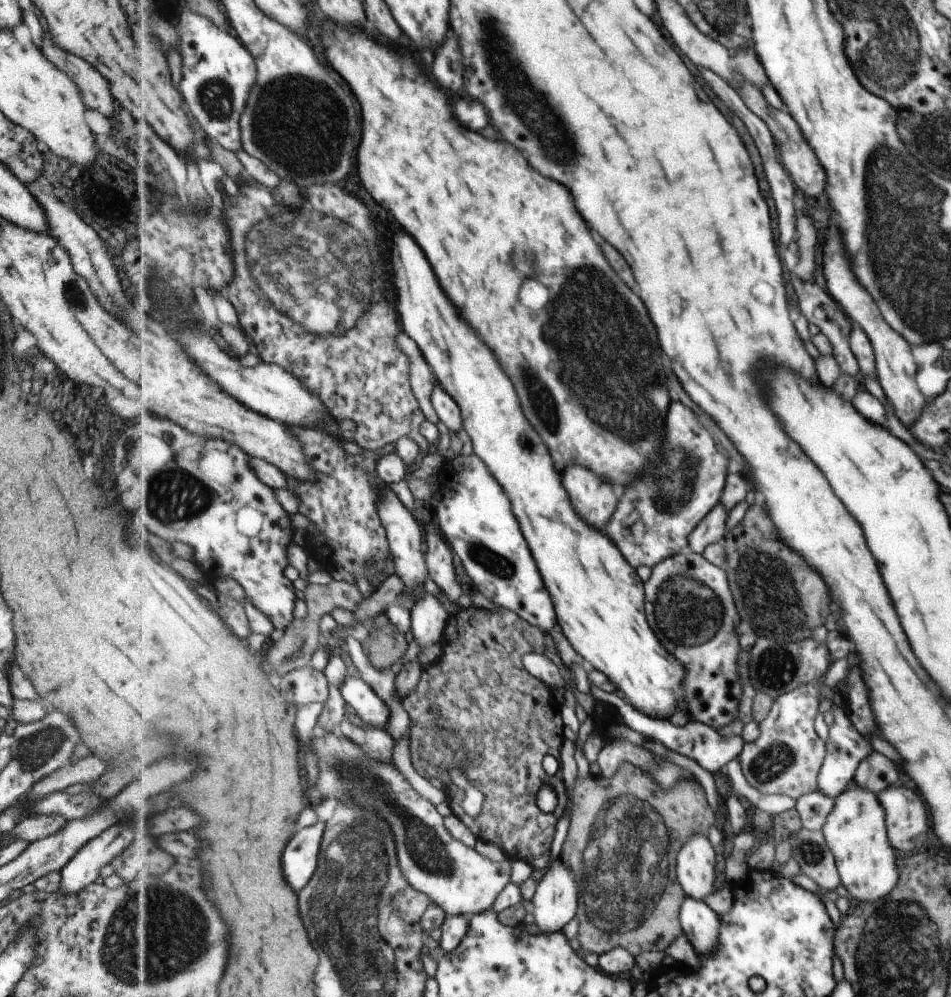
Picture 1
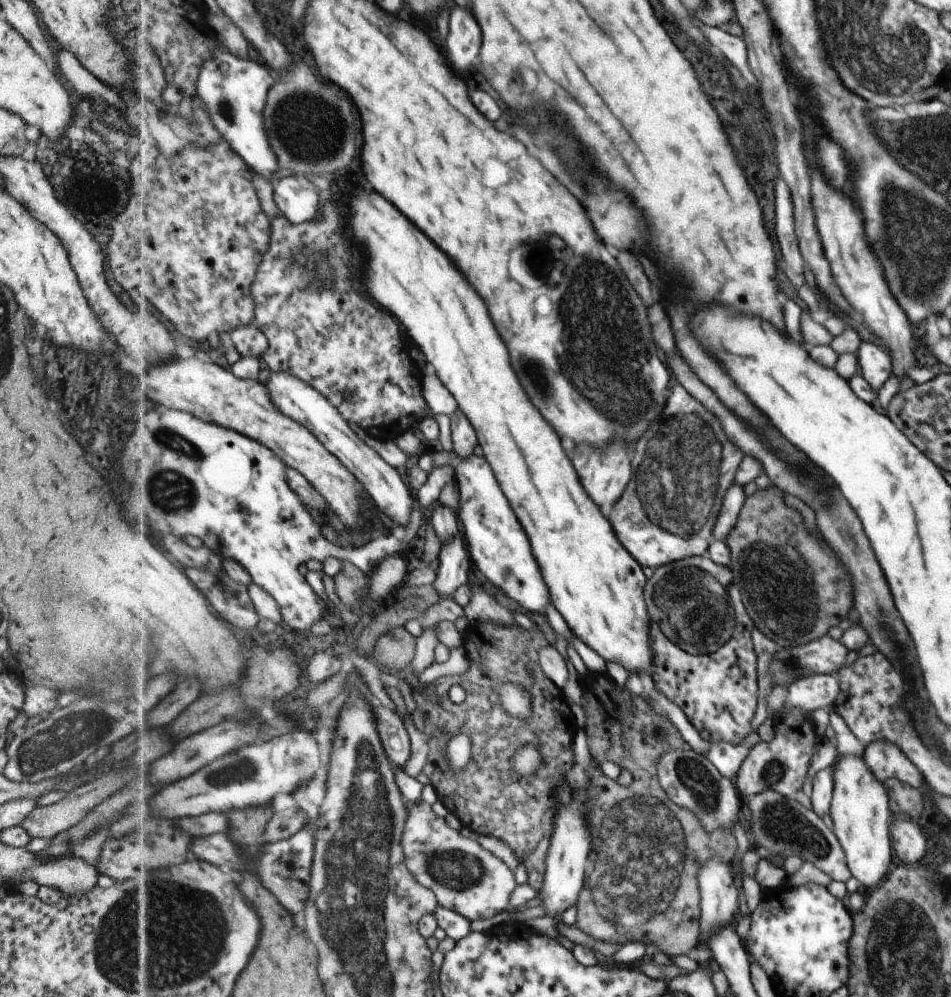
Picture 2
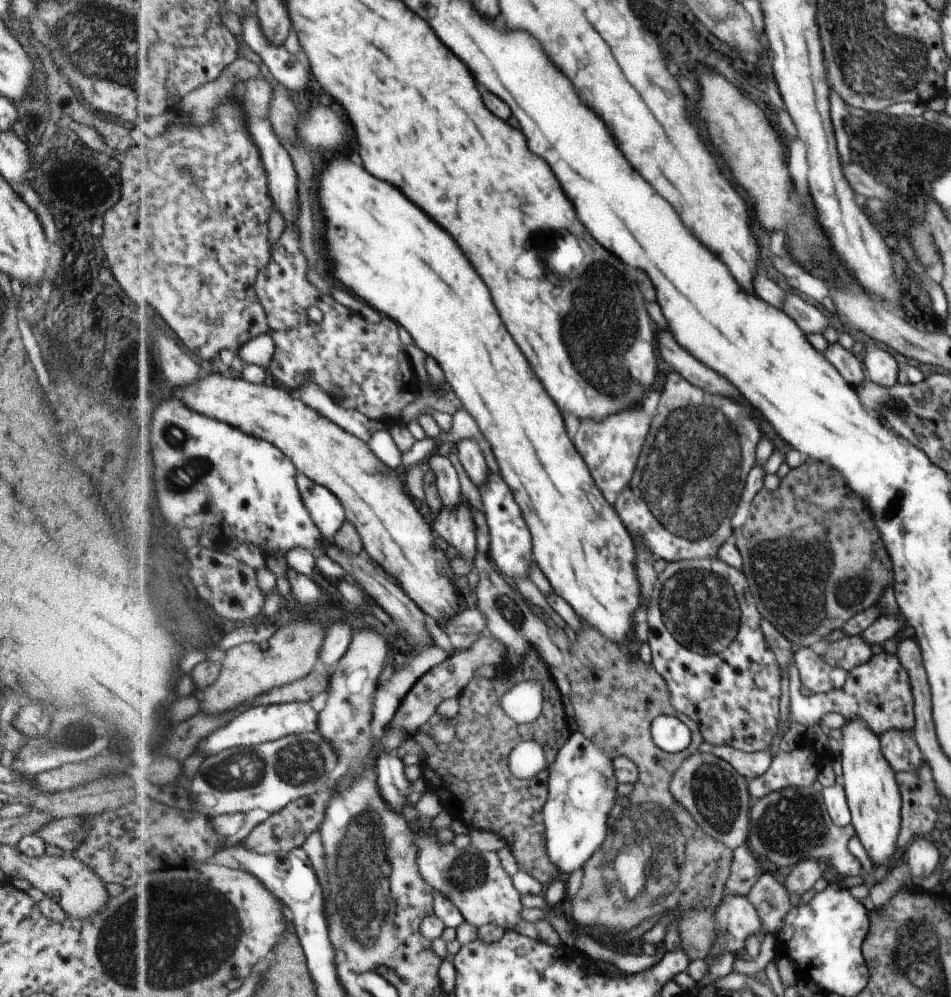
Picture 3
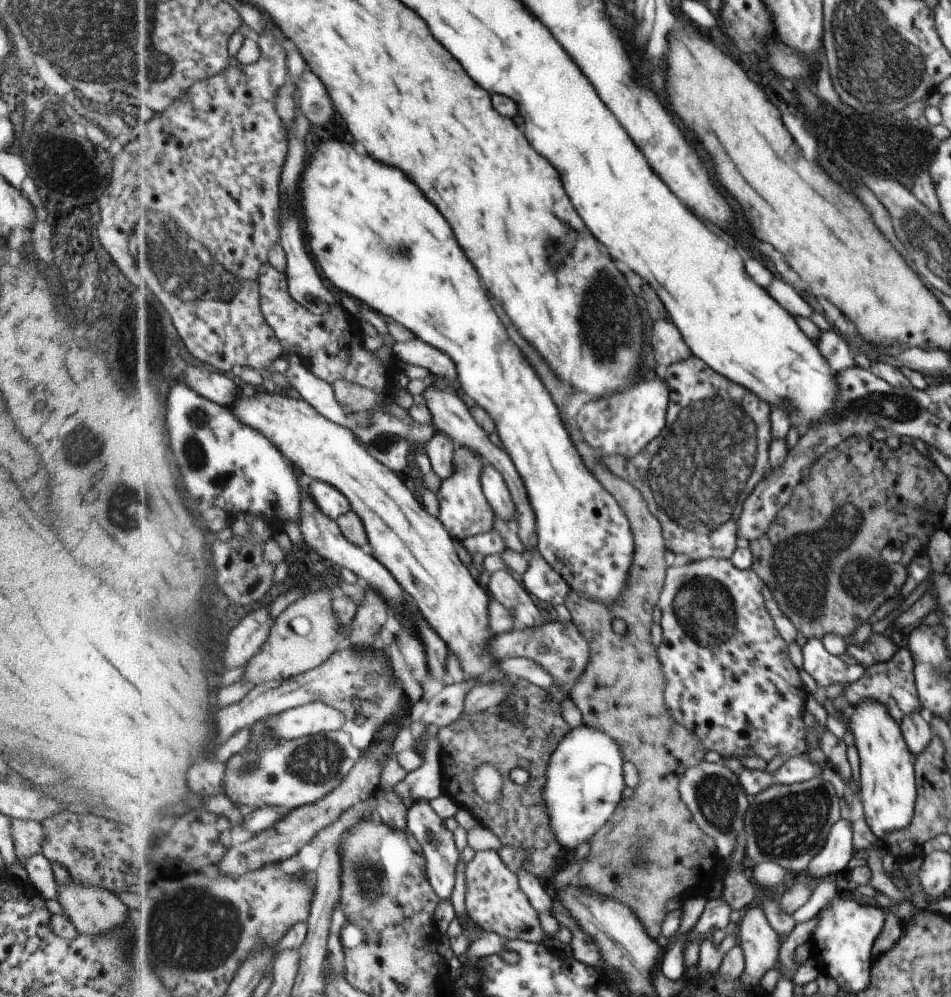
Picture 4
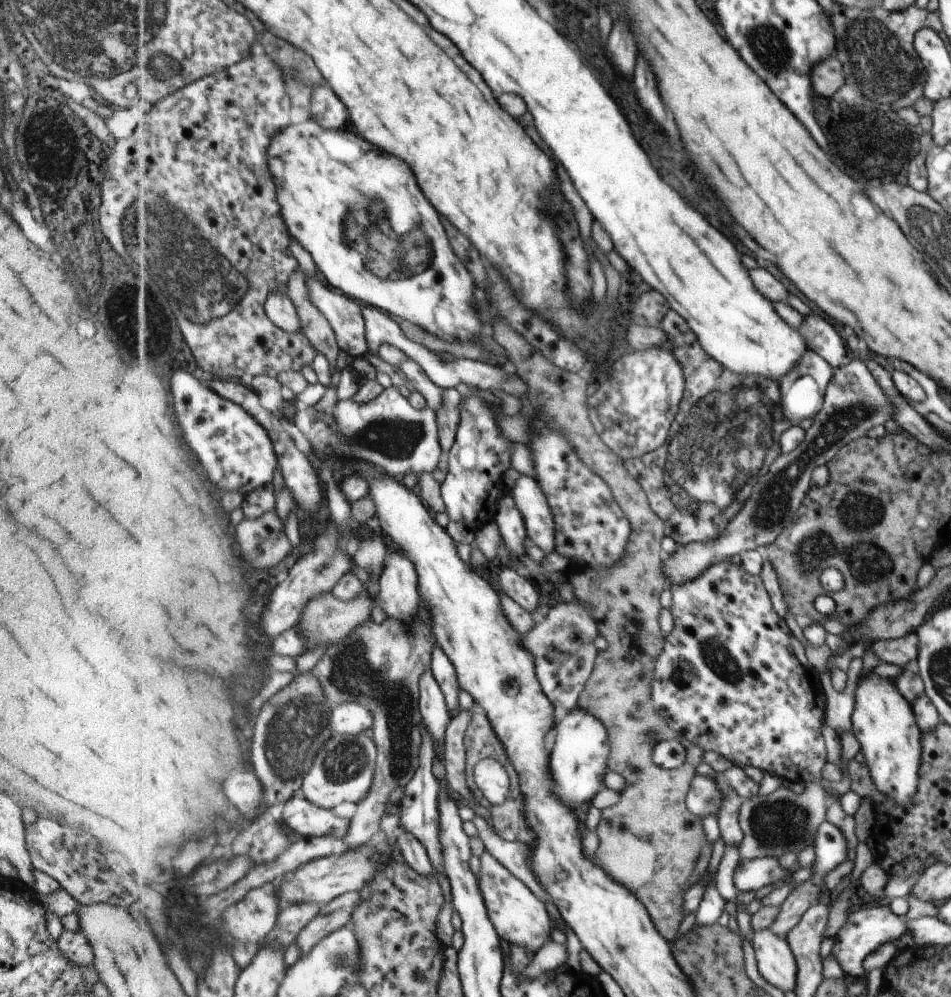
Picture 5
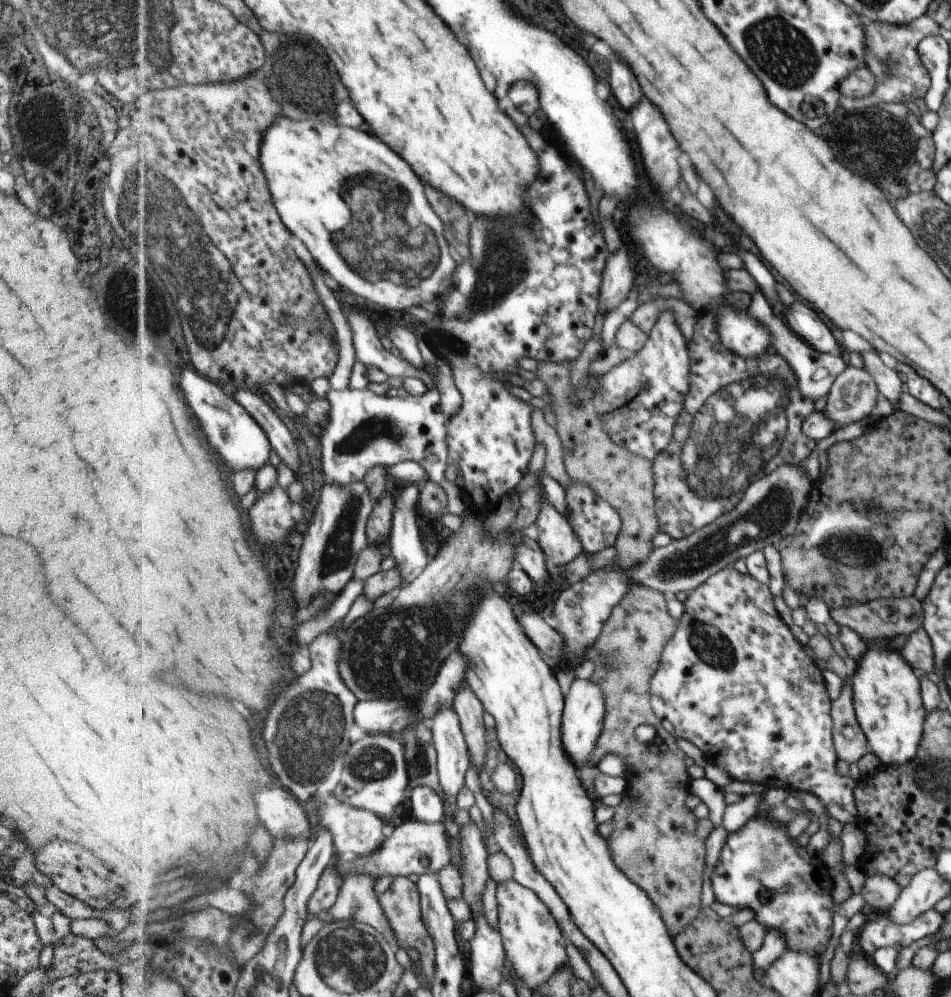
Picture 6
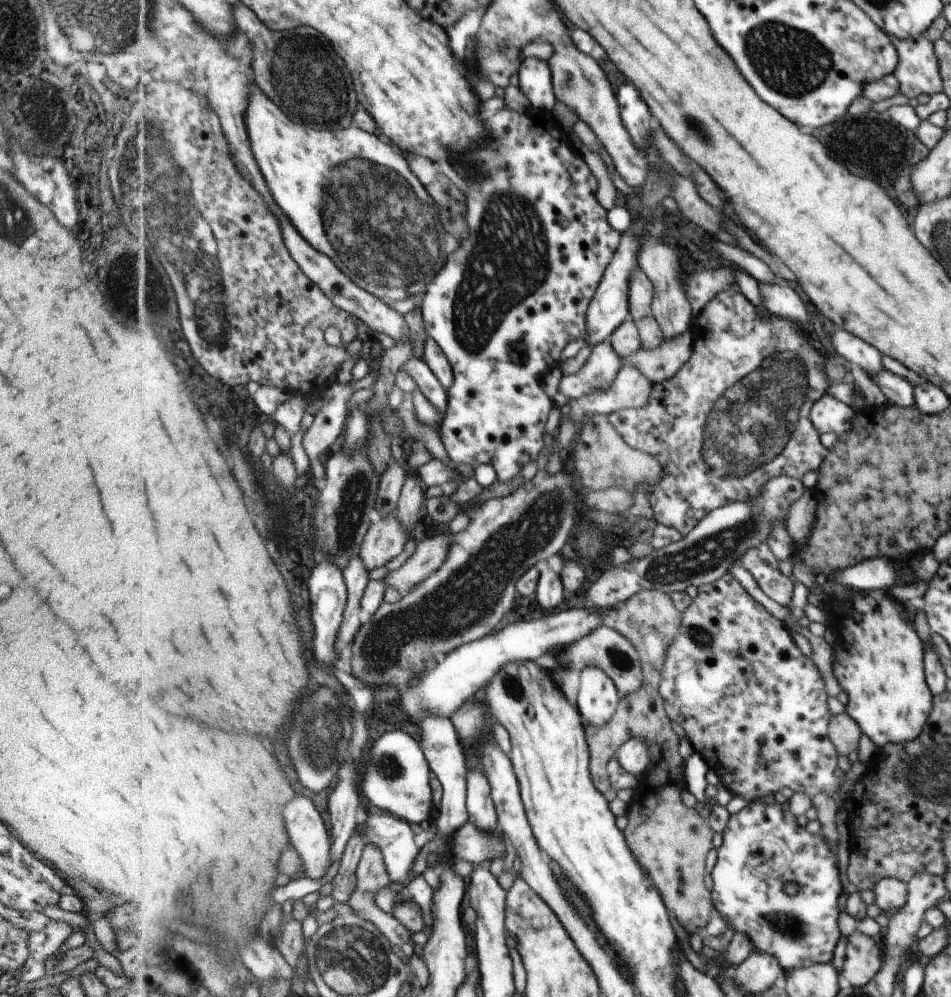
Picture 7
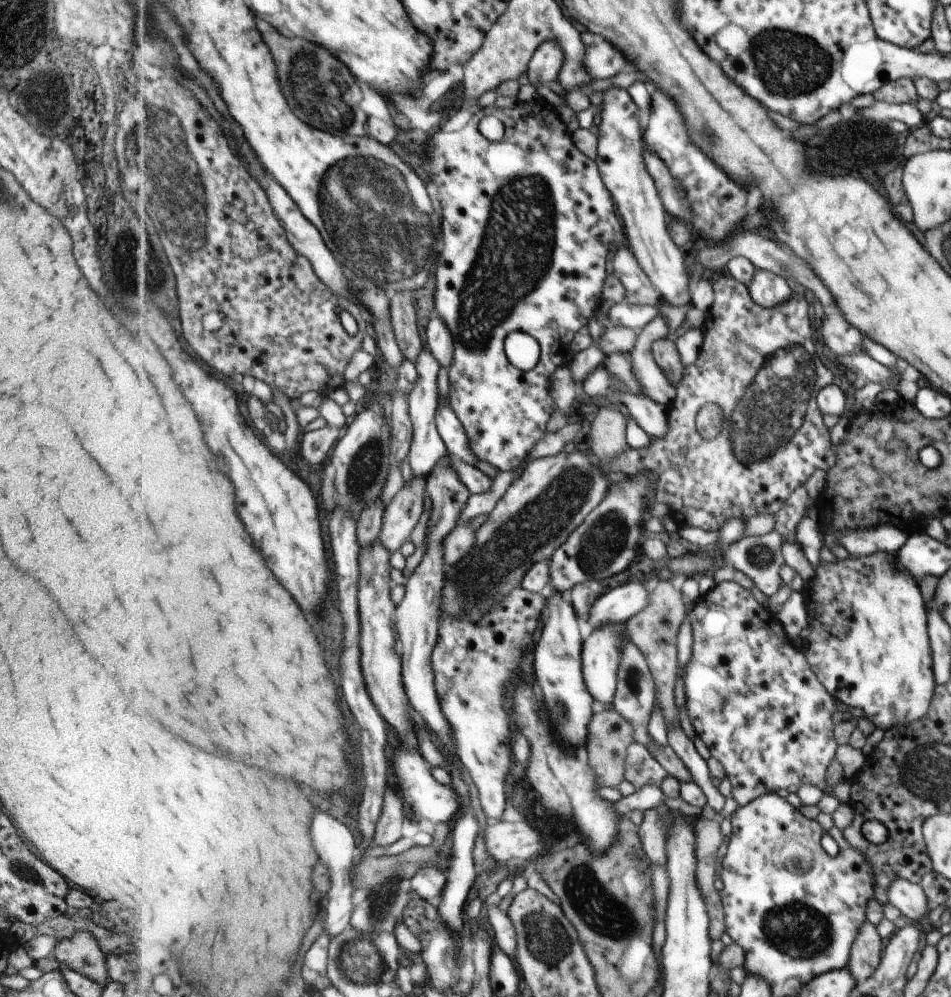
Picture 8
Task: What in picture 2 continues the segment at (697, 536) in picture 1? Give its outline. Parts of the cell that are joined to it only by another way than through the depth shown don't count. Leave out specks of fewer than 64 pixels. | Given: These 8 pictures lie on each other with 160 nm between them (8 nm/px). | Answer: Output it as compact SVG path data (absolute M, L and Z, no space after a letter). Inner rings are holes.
M735 483L728 491L719 517L717 518L717 524L715 524L715 530L713 530L713 538L715 541L721 538L724 538L724 540L728 538L733 528L735 528L735 524L739 521L739 516L743 511L745 502L746 497L745 492L743 492L743 486Z

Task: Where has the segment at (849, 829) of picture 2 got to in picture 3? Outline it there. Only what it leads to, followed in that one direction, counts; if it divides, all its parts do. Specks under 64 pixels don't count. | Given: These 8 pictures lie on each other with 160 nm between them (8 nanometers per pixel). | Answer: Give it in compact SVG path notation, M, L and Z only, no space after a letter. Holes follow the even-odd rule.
M847 719L841 726L841 788L849 810L849 826L866 852L873 869L881 872L889 866L899 834L901 795L896 773L882 753L880 734L873 732L863 719Z

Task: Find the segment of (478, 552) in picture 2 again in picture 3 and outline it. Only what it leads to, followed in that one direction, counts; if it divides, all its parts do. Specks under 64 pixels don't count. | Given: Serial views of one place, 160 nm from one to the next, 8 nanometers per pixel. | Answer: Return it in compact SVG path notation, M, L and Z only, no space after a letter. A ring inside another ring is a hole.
M491 472L489 480L476 487L479 496L481 496L482 510L485 512L485 518L487 518L489 530L491 530L489 560L509 580L514 581L516 577L529 578L529 566L533 562L533 540L531 540L531 532L527 528L527 522L521 514L521 508L513 498L513 492L511 492L509 484L501 476Z

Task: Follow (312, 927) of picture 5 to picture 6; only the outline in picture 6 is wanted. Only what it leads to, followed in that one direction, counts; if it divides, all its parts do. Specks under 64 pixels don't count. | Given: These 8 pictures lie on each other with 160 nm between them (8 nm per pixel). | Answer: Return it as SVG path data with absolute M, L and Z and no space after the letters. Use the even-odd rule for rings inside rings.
M351 873L344 880L337 902L327 910L331 920L348 921L355 919L381 931L385 938L400 953L403 948L396 939L386 912L375 894L375 879L367 873Z

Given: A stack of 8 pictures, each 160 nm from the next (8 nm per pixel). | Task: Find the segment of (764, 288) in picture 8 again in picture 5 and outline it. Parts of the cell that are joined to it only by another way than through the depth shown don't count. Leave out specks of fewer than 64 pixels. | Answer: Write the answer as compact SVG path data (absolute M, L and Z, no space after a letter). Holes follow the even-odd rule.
M809 314L803 318L798 330L806 348L818 354L821 362L827 363L830 368L839 368L844 364L847 353L843 347L843 340L823 318L819 318L817 314Z

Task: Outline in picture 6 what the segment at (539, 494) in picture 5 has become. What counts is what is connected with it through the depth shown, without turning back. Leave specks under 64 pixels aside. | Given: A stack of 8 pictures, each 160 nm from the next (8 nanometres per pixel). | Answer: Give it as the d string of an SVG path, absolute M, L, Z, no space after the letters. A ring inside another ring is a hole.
M547 500L542 501L536 521L538 542L553 566L565 566L585 552L568 518L557 512Z

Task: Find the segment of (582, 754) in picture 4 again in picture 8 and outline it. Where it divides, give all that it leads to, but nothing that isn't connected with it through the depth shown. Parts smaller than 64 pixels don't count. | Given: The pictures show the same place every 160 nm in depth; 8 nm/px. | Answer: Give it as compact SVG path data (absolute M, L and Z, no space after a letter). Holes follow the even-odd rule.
M627 621L622 623L611 623L597 630L593 630L590 636L584 640L582 652L583 672L588 691L594 699L601 704L609 704L614 701L618 687L618 672L623 656L622 645L629 640Z

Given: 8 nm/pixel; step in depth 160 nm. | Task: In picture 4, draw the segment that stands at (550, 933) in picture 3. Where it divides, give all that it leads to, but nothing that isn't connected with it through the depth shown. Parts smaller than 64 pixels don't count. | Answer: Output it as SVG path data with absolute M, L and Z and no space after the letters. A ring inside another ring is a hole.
M491 849L479 851L466 866L467 896L466 907L478 925L485 931L500 934L507 941L523 939L532 943L541 943L543 939L553 937L560 944L570 945L572 931L559 926L552 936L543 934L539 913L535 910L525 891L521 888L517 872L512 871L501 858L500 851Z

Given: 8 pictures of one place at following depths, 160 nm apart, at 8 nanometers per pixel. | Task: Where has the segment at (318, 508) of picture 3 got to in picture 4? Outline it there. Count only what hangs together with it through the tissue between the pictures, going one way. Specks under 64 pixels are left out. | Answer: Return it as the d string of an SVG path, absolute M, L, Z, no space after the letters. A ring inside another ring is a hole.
M317 479L308 480L307 488L319 508L333 520L337 521L340 516L352 509L349 498L328 482Z

